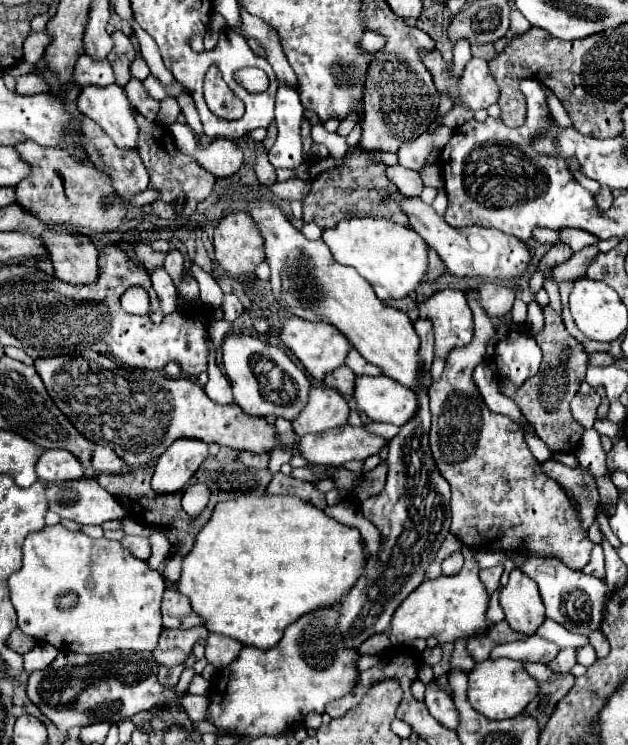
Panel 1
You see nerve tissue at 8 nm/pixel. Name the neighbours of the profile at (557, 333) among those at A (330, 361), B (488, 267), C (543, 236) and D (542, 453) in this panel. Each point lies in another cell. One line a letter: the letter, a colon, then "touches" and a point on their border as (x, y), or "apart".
A: apart
B: apart
C: apart
D: touches (544, 443)

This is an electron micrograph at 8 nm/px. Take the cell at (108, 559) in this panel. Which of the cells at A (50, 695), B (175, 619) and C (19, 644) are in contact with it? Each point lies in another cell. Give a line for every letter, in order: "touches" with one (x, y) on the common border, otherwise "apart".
A: touches (105, 652)
B: touches (160, 607)
C: touches (26, 634)

